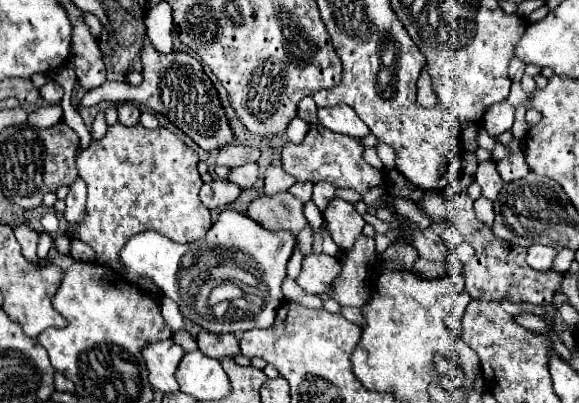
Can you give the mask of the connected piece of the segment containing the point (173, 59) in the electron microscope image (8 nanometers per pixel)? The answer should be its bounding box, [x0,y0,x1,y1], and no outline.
[78,38,234,152]

